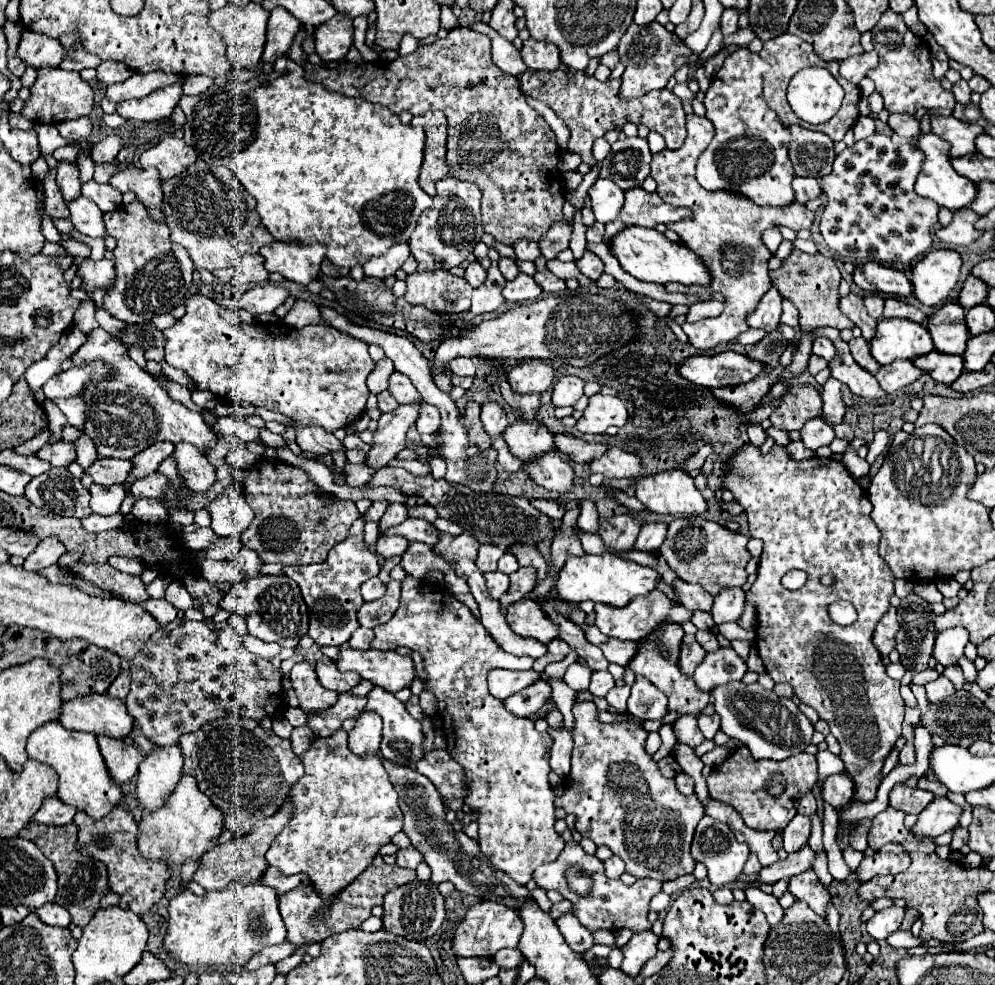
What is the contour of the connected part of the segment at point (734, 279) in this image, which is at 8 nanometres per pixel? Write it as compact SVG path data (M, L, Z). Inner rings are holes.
M687 114L685 144L675 152L665 148L659 154L653 154L653 162L651 162L651 176L657 182L657 194L663 198L663 202L683 204L683 206L693 208L695 212L693 220L673 222L673 224L667 224L667 228L677 232L681 244L687 246L691 252L695 252L705 262L711 274L711 282L707 286L701 286L701 284L683 286L683 284L669 282L665 284L667 292L699 294L703 300L709 300L711 294L721 292L727 298L725 310L721 316L681 326L691 346L699 350L709 350L709 348L715 348L717 344L727 344L731 338L749 330L749 326L745 326L747 312L755 310L763 294L771 288L769 266L767 266L769 250L763 244L763 232L775 226L787 226L791 230L811 228L815 220L815 212L811 212L807 206L797 204L797 202L791 202L781 208L757 206L749 198L737 192L725 192L725 190L709 192L701 188L695 178L695 162L699 154L709 146L709 140L713 140L713 124L705 116Z

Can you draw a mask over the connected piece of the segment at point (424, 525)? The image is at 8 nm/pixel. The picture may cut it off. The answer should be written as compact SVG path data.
M407 518L403 524L399 524L397 528L389 528L389 532L383 534L401 534L411 542L425 542L429 546L435 546L441 538L441 532L431 522L417 518Z

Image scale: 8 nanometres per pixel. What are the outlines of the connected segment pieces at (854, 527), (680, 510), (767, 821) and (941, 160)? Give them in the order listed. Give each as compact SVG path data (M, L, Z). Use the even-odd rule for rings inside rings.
M751 442L743 444L729 460L727 460L727 476L721 484L721 490L731 490L733 492L733 498L735 502L739 502L743 508L745 508L745 514L747 514L747 520L749 520L749 532L753 538L761 538L763 540L763 554L759 558L759 570L757 570L757 580L753 582L751 590L747 592L747 600L755 602L755 608L757 608L757 620L759 620L759 626L757 626L757 650L759 650L759 656L765 664L765 670L767 674L775 680L775 682L789 682L793 686L793 692L799 696L799 700L811 708L815 708L819 712L819 718L825 720L831 728L831 734L839 740L841 744L841 760L845 762L845 770L847 774L851 774L853 778L853 784L855 784L855 792L853 792L853 802L871 802L877 798L877 788L883 780L881 776L881 768L883 768L883 762L885 758L889 756L889 752L893 750L897 738L901 736L901 724L903 724L903 714L905 714L905 702L899 694L899 680L893 680L887 676L885 672L885 666L881 662L881 654L877 652L877 648L873 646L871 642L871 636L873 636L873 630L875 630L875 624L877 620L881 620L881 616L889 610L889 596L893 594L893 572L891 568L887 568L887 562L879 556L877 552L877 544L879 544L879 532L877 532L877 526L873 524L873 520L869 518L869 512L871 512L871 502L867 498L867 492L857 484L857 480L847 472L847 468L833 460L833 458L819 458L819 456L813 456L813 458L807 458L807 460L793 460L789 454L787 454L787 448L785 446L773 446L767 454L761 454L761 450L757 446L753 446ZM787 570L805 570L807 572L807 582L801 590L787 590L781 586L781 576L787 572ZM823 574L835 574L835 584L833 586L823 586L821 584L821 576ZM837 600L849 600L859 618L855 624L851 626L839 626L835 622L831 622L829 614L827 614L827 606L831 602L837 602Z
M671 470L637 480L635 496L649 512L671 516L701 516L707 502L697 492L693 478L683 470Z
M739 746L731 752L731 756L711 770L707 776L709 794L715 800L725 804L733 804L733 808L743 816L745 824L755 830L779 830L789 824L789 820L797 814L797 800L801 794L811 792L817 782L817 760L813 754L797 754L785 758L781 762L765 760L757 762L749 756L745 746Z
M919 134L917 136L917 144L915 148L919 148L923 154L925 154L925 160L923 160L923 166L921 166L921 172L917 176L917 182L915 182L915 192L923 198L929 198L933 202L937 202L939 206L945 206L949 210L959 210L959 208L965 208L969 206L973 200L975 200L975 184L969 180L969 178L963 178L959 176L953 166L951 166L951 160L949 160L949 144L945 144L945 140L941 140L939 136L935 134Z

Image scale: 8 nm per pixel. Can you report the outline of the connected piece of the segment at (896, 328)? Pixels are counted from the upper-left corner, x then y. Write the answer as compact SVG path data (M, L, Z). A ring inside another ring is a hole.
M881 318L875 336L869 340L871 356L879 364L891 364L897 358L913 360L933 350L933 340L923 324L913 324L903 318Z

